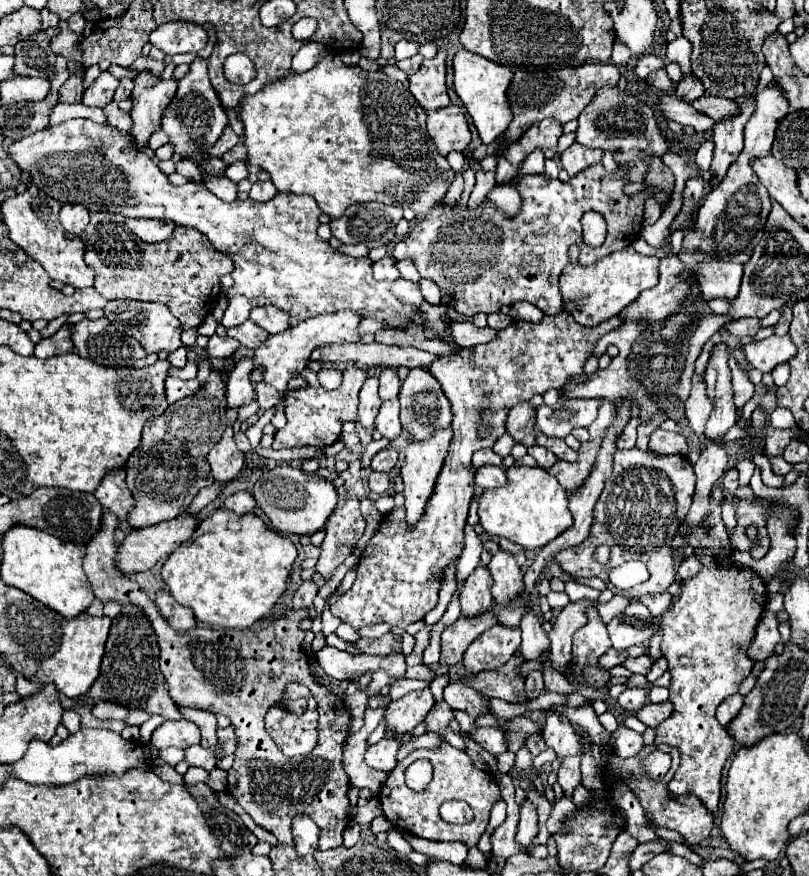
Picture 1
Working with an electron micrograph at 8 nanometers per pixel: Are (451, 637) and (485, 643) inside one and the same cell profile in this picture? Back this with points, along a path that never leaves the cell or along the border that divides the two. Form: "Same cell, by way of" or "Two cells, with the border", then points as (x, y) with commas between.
Two cells, with the border (463, 661), (464, 652), (466, 652), (468, 646), (480, 634), (483, 634), (497, 623)

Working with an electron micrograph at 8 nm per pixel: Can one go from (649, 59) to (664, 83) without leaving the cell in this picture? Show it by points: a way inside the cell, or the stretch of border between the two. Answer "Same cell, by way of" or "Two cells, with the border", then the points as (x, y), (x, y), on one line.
Two cells, with the border (644, 81), (652, 72), (665, 69)

